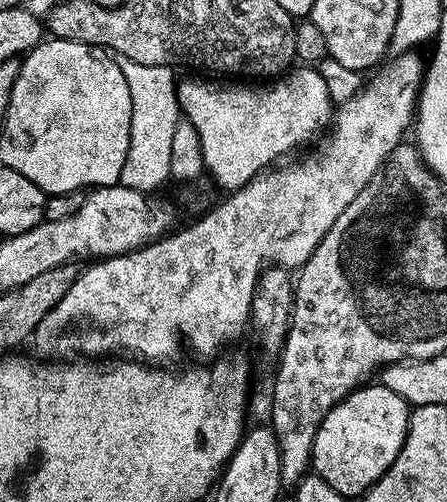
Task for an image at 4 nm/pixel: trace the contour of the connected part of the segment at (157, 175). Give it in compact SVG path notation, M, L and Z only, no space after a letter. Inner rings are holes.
M115 55L114 61L121 73L125 73L125 81L129 81L129 97L133 97L129 153L125 157L125 169L121 169L119 183L129 189L155 193L163 182L172 178L170 158L173 131L181 120L176 72L170 67L141 65L137 61L129 61L129 57L124 55Z

